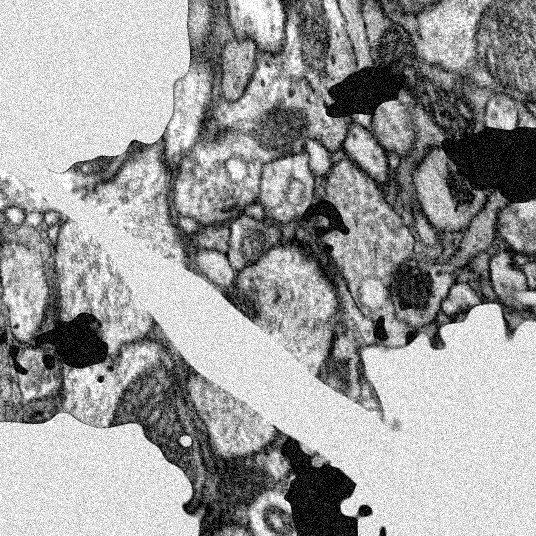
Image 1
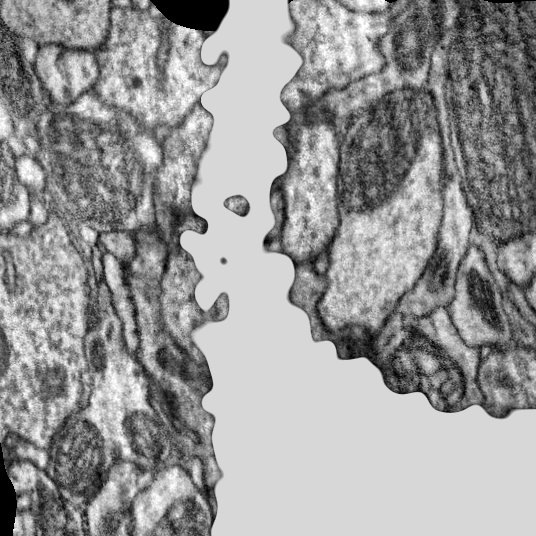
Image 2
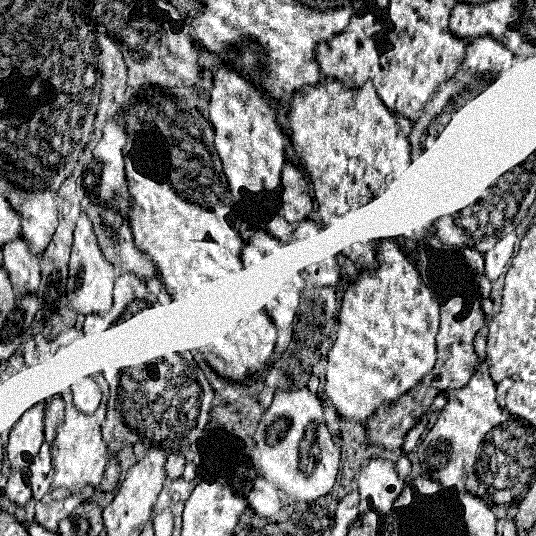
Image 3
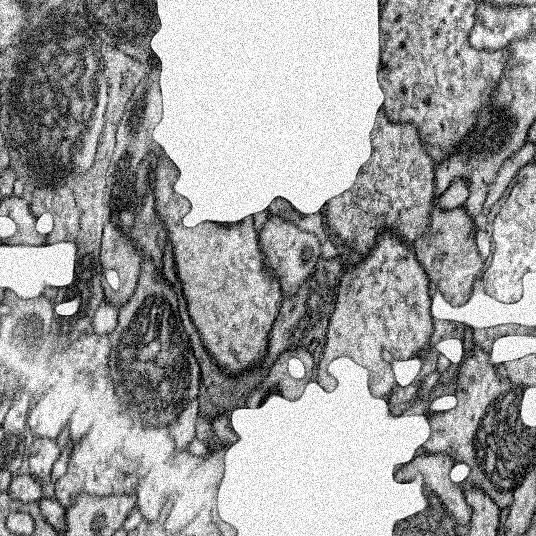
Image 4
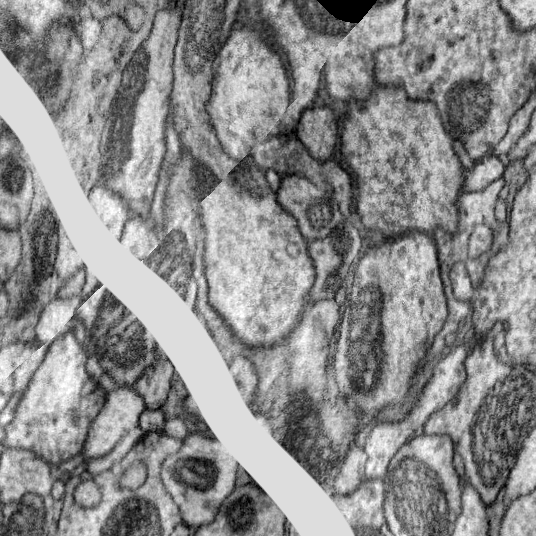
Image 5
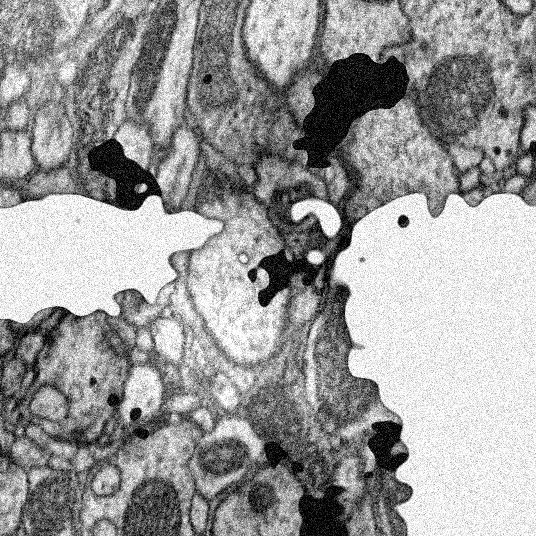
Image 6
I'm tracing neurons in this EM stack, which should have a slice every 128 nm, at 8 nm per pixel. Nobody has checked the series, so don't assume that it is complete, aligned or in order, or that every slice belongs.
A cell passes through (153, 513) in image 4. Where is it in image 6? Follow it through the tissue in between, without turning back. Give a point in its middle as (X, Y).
(144, 395)

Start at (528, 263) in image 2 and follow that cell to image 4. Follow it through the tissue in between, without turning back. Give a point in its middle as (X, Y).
(55, 207)

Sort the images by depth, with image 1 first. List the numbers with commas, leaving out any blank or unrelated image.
1, 6, 5, 4, 3, 2

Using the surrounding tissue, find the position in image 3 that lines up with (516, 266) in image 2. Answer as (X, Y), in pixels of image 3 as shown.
(42, 245)

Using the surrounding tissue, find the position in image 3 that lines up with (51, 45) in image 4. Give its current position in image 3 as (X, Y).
(38, 39)

